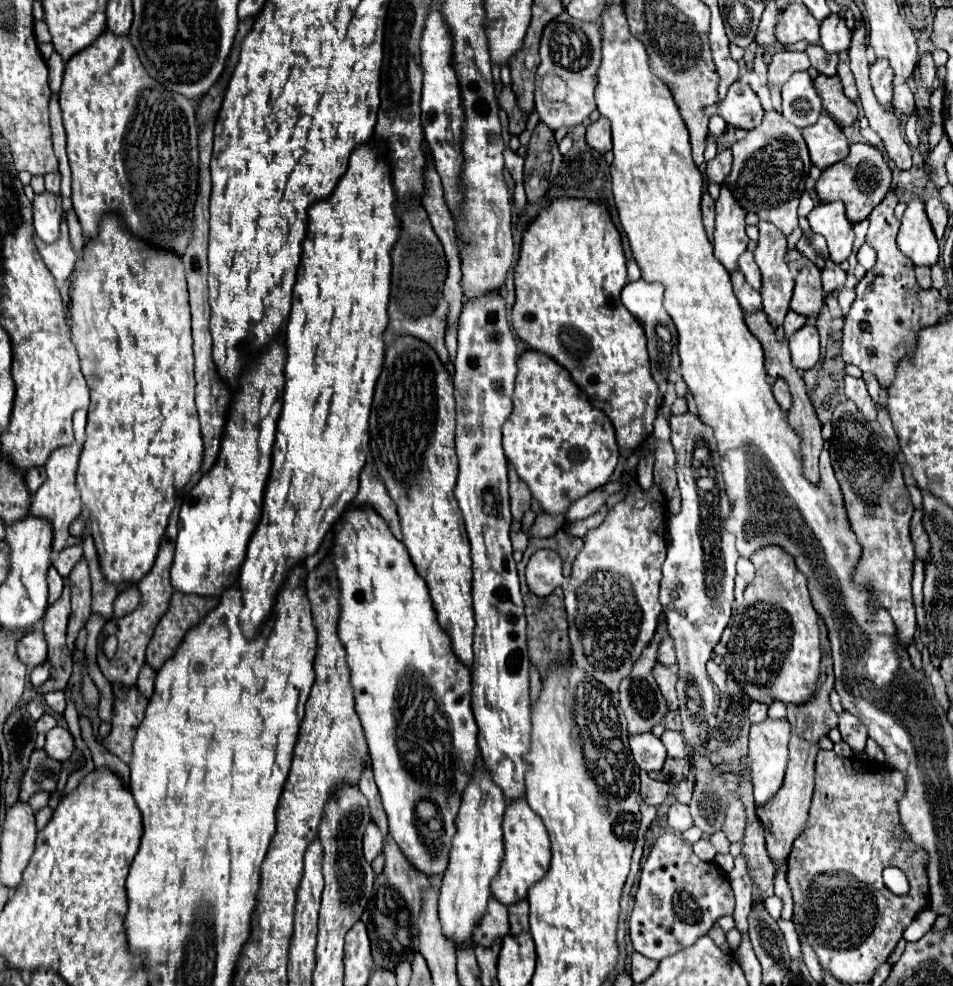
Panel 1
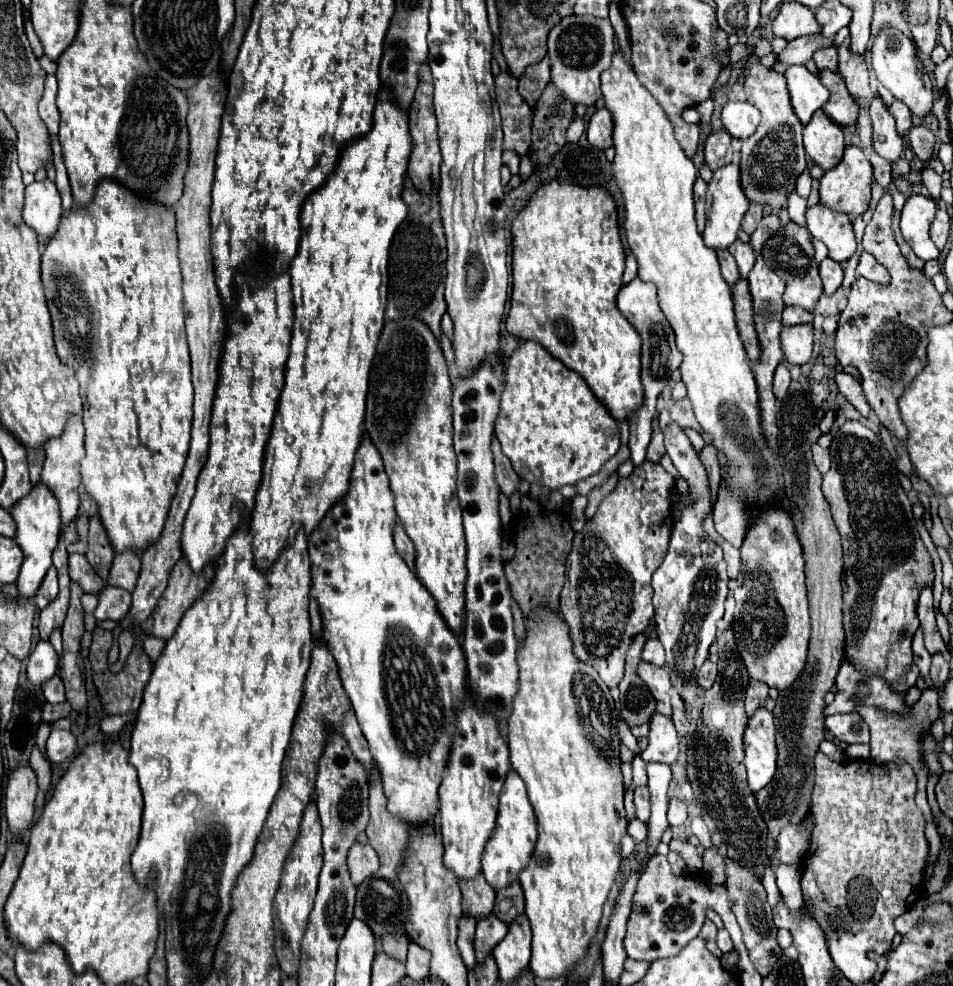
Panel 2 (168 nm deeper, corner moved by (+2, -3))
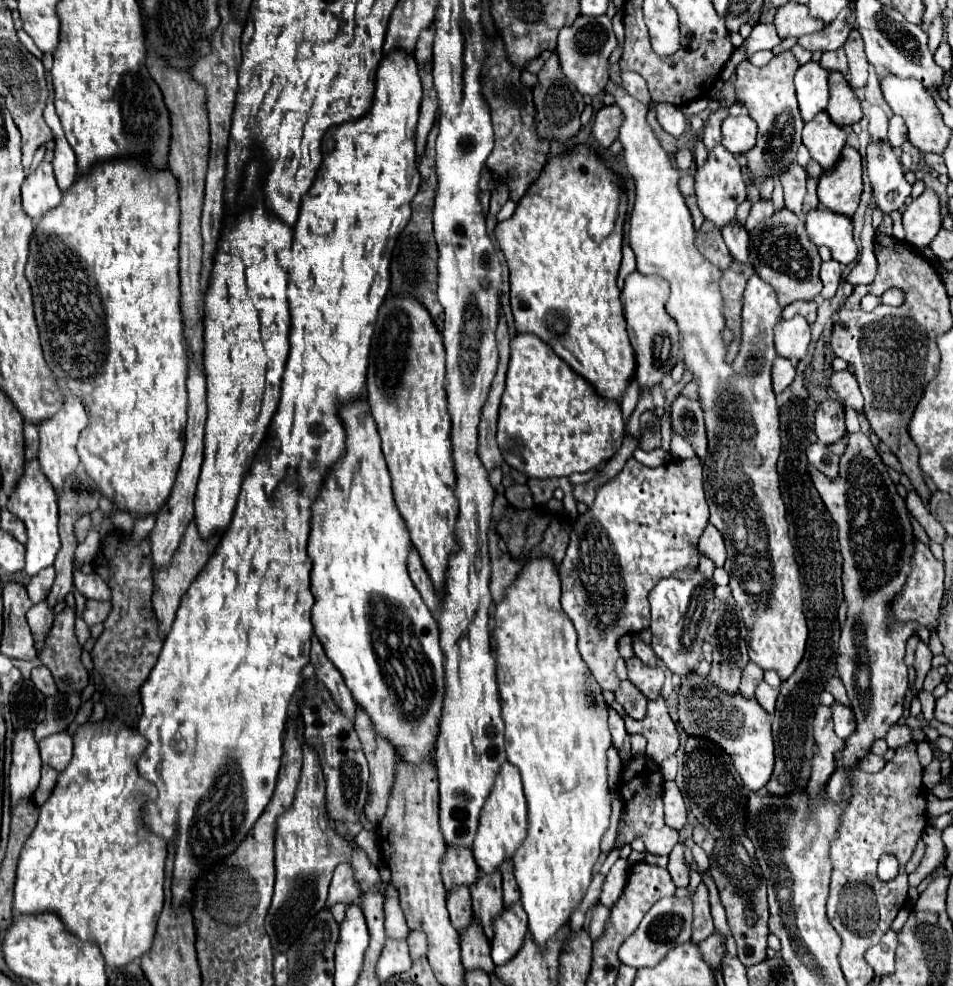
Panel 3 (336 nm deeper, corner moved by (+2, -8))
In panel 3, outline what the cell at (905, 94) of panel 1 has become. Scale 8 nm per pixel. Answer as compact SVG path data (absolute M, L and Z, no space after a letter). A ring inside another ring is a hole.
M894 115L888 123L888 141L892 143L892 147L902 147L902 143L906 141L906 125L902 121L902 117Z

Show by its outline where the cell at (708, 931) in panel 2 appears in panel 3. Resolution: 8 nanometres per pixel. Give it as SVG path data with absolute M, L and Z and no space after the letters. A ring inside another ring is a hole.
M704 883L698 885L698 891L692 895L694 901L694 929L692 929L692 941L700 943L706 937L714 933L714 923L710 915L710 905L708 905L708 889Z

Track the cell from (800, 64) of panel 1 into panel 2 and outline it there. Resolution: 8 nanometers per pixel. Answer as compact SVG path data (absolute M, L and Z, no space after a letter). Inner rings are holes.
M822 34L800 36L798 40L788 42L786 50L784 50L778 58L784 60L786 64L806 64L816 50L822 50L822 48L832 46L834 40L836 40L836 36L828 36L828 38L826 38L826 36L822 36Z

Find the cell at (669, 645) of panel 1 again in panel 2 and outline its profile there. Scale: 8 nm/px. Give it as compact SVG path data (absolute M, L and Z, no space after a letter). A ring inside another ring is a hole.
M648 638L644 648L642 648L642 660L650 662L650 664L656 664L656 666L664 666L666 658L664 658L664 648L658 640L654 638Z

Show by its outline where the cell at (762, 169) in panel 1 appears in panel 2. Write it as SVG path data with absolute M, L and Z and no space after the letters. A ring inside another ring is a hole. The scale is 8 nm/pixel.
M750 62L748 76L744 80L744 92L746 100L760 110L762 122L756 132L742 144L742 188L748 200L770 204L776 214L786 206L786 196L796 188L796 178L806 168L802 124L790 104L786 78L774 68L764 68L760 62Z

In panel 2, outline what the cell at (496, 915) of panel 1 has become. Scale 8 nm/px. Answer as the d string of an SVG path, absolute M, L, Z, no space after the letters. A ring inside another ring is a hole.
M478 874L474 880L462 880L460 890L462 890L462 910L466 914L480 918L480 916L486 916L492 912L496 892L484 880L482 874Z

